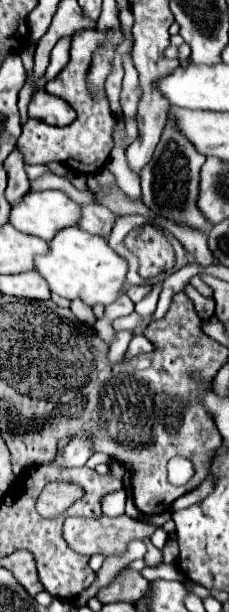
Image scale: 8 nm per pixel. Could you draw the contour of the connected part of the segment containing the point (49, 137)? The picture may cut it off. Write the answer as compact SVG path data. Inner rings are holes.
M82 30L72 36L70 48L70 62L58 74L56 80L46 84L46 92L66 100L76 110L76 120L70 126L50 126L40 120L28 120L22 126L22 136L18 140L18 148L24 152L26 164L48 164L48 162L62 162L68 164L70 170L80 174L98 172L110 156L112 150L112 126L114 116L110 112L108 100L104 96L92 98L86 86L86 72L96 48L104 42L104 36L96 30Z

